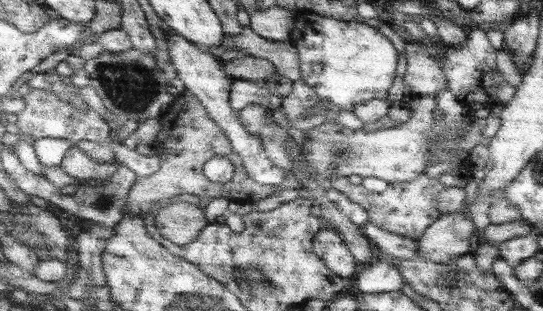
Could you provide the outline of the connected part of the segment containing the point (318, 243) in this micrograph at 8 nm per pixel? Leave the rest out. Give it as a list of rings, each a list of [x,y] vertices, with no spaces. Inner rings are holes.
[[[326,227],[319,229],[314,235],[313,252],[327,269],[345,281],[353,273],[357,273],[355,269],[357,264],[336,230]]]

